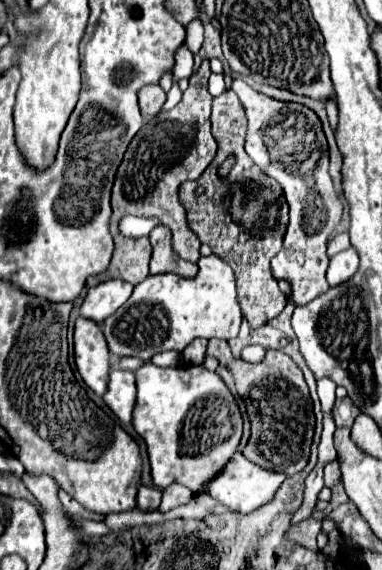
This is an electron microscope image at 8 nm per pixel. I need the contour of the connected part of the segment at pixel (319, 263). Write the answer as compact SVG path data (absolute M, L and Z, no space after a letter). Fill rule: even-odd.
M239 78L233 80L233 92L239 96L239 100L247 110L249 130L247 130L245 152L267 176L275 178L281 184L285 198L289 202L289 228L281 252L271 260L271 274L275 280L289 282L291 286L289 300L295 306L305 306L329 290L329 284L325 280L325 270L329 264L325 248L331 232L335 230L335 226L341 222L343 216L343 204L327 172L329 150L321 128L321 120L307 106L273 100L253 90L247 82ZM307 140L315 140L315 152L311 154L307 150ZM303 162L307 162L309 166L313 164L311 170L313 176L311 174L303 176L299 172L299 166Z

